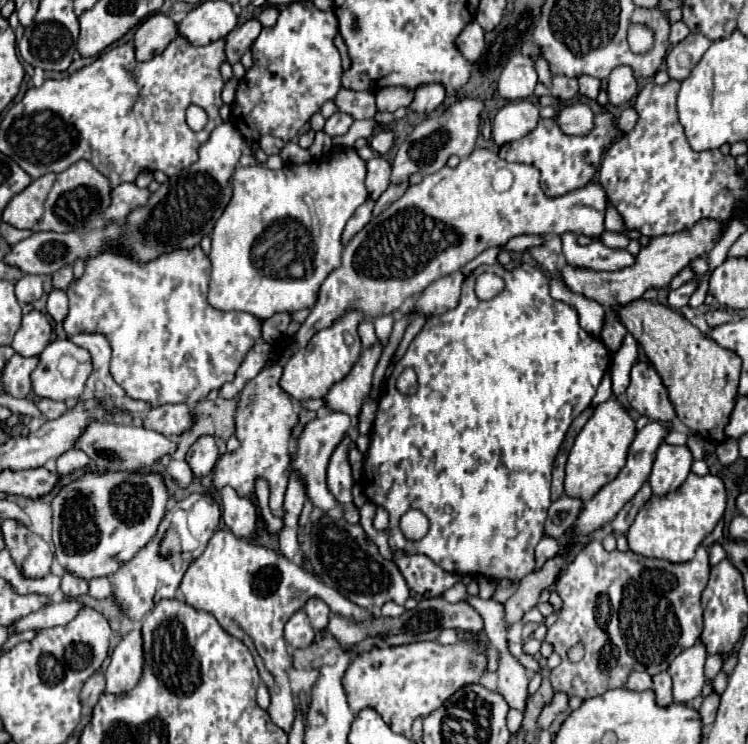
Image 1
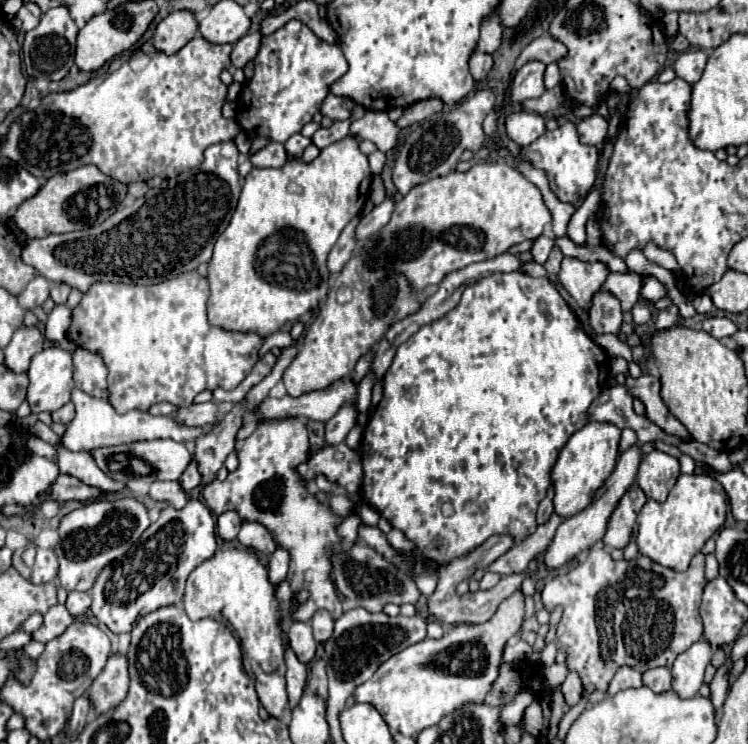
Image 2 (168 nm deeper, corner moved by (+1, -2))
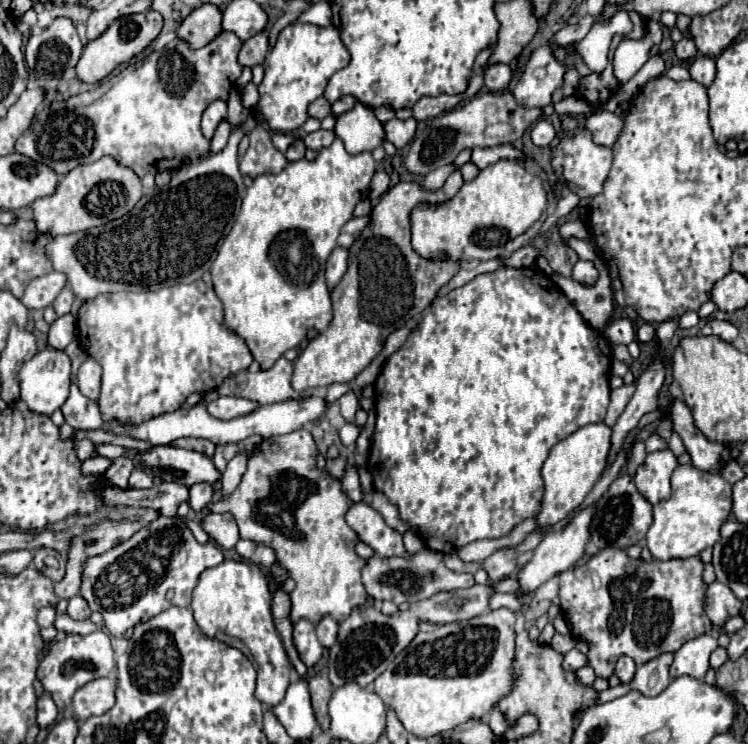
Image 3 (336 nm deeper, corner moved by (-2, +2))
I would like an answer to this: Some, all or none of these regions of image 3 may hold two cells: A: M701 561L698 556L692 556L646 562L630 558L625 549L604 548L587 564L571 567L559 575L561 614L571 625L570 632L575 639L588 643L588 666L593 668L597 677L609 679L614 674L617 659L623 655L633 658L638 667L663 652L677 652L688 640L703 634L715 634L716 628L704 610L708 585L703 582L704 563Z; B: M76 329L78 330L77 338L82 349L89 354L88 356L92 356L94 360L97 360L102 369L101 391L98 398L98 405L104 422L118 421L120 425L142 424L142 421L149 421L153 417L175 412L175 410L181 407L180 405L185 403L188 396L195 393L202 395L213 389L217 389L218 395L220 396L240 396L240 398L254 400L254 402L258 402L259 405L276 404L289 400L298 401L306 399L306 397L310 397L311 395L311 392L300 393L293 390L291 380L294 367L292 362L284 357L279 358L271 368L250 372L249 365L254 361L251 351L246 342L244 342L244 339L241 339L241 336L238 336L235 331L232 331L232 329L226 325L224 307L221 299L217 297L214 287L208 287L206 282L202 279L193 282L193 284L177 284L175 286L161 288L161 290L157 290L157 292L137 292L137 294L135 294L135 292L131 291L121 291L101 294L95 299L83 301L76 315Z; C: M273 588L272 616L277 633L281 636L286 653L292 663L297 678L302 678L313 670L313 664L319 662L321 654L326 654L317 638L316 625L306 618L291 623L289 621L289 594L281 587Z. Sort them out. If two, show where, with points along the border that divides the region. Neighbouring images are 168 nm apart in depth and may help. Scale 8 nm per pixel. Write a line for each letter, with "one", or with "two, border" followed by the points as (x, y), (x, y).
A: one
B: two, border (248, 369), (229, 374), (216, 388)
C: two, border (292, 623), (291, 639), (296, 654), (300, 661), (310, 670)

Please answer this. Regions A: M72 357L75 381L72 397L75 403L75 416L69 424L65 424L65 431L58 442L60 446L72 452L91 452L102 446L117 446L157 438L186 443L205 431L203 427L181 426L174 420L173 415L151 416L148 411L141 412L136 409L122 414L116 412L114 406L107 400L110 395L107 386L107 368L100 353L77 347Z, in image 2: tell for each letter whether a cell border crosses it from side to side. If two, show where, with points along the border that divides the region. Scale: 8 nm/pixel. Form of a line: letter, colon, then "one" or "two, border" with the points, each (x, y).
A: two, border (75, 387), (95, 397), (104, 397), (106, 399)

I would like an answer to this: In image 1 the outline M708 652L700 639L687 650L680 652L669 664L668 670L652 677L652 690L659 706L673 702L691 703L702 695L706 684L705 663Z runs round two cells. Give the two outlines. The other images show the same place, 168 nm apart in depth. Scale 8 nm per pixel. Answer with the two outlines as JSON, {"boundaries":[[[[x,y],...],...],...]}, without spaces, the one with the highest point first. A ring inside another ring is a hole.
{"boundaries":[[[[700,639],[687,650],[680,652],[669,664],[666,672],[672,678],[673,701],[687,704],[702,695],[706,684],[705,663],[708,652]]],[[[663,671],[652,677],[652,690],[655,692],[656,701],[659,706],[665,707],[672,704],[672,678],[668,672]]]]}

